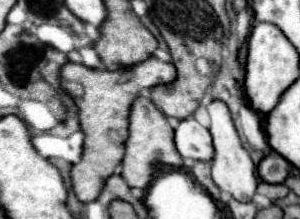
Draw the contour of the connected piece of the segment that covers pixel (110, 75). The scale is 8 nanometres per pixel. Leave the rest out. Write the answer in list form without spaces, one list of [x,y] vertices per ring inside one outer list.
[[[150,55],[142,63],[118,69],[118,71],[90,69],[80,63],[66,63],[60,69],[62,81],[78,81],[84,87],[84,95],[76,97],[78,119],[84,133],[84,151],[82,151],[82,159],[74,163],[70,171],[72,189],[78,201],[82,203],[94,201],[100,195],[106,179],[114,173],[114,167],[122,161],[122,143],[126,141],[130,103],[138,97],[140,89],[154,87],[158,83],[170,83],[174,81],[174,75],[176,75],[174,65],[160,61],[154,55]]]

